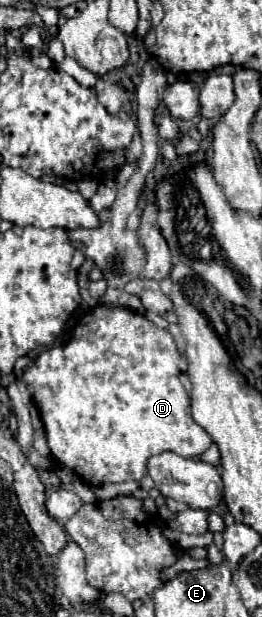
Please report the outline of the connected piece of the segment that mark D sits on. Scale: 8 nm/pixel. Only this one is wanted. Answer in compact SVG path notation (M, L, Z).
M123 270L119 276L121 276L121 280L115 280L115 282L107 280L107 290L102 296L101 302L99 301L94 309L85 311L85 314L82 312L82 317L73 328L73 337L65 343L65 346L53 346L49 350L41 352L33 364L23 372L23 380L27 382L27 392L31 394L33 402L39 408L39 416L41 416L41 422L45 426L47 444L52 457L62 467L70 468L75 474L79 474L85 480L85 484L89 484L89 486L101 486L107 482L117 484L117 482L127 482L127 480L141 480L147 474L147 460L151 456L169 450L169 452L175 452L175 454L185 456L185 458L197 458L211 444L211 438L207 436L207 432L199 424L195 424L195 420L191 418L191 410L189 410L191 383L187 373L185 373L185 358L177 352L177 346L175 346L171 334L167 330L157 328L155 324L151 324L145 318L145 308L142 303L139 304L141 302L139 298L125 291L124 287L131 280L125 280Z

